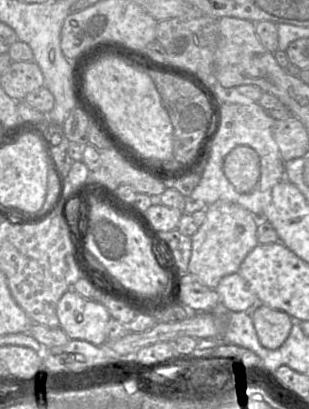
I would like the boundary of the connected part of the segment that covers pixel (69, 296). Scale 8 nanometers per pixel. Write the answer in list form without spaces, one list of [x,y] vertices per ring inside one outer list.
[[[68,289],[57,303],[60,328],[72,339],[103,345],[107,341],[107,324],[111,318],[106,307]]]

